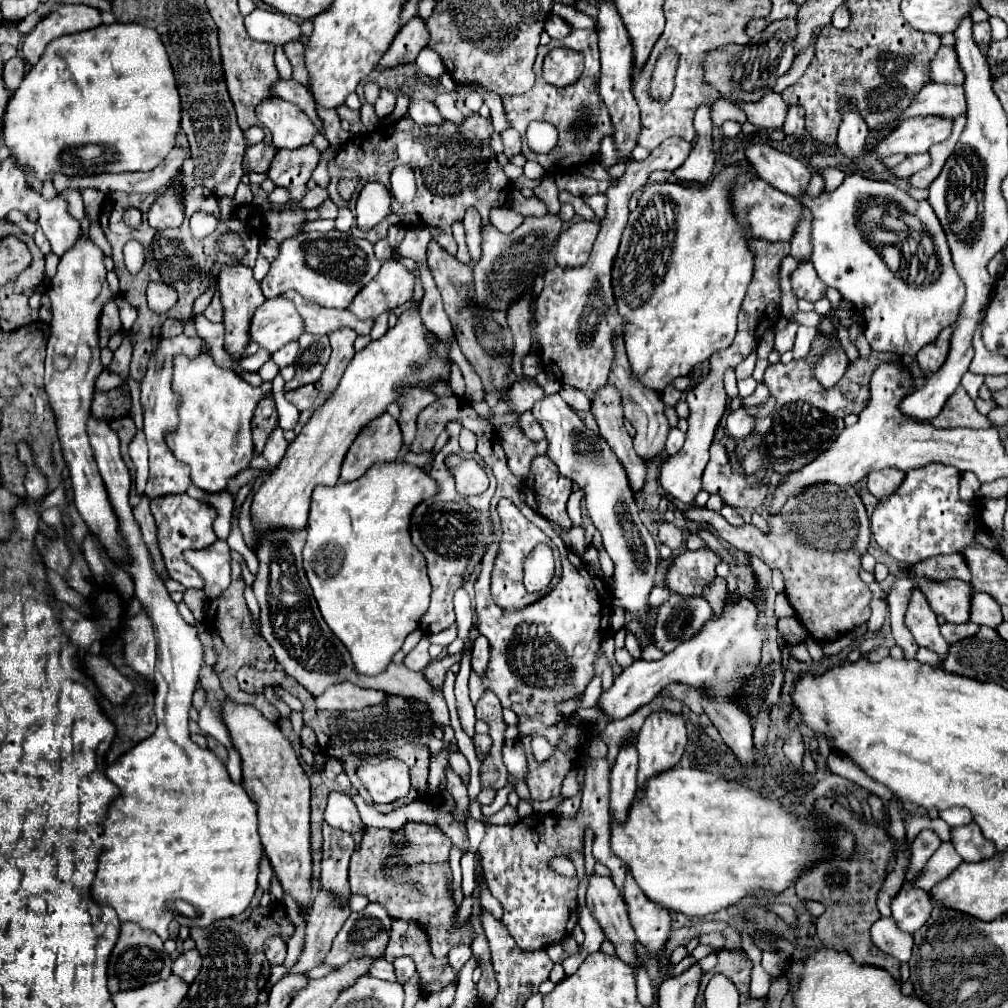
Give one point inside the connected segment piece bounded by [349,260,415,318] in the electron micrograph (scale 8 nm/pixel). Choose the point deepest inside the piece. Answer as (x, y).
(393, 286)

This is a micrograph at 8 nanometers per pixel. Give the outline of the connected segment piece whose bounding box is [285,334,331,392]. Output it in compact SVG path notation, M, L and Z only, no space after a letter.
M303 334L299 338L299 354L293 362L295 376L285 384L285 390L295 390L299 386L317 382L321 378L321 372L329 360L331 346L327 336L315 336L315 334Z

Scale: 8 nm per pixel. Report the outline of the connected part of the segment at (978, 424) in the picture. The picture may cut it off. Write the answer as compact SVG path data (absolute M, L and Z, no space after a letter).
M963 386L957 388L957 392L947 400L943 406L941 414L931 420L935 428L959 428L959 426L969 426L969 428L987 428L991 426L989 418L979 414L973 400L965 392Z

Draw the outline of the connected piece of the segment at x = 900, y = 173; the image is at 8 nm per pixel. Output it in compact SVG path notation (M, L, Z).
M923 152L923 154L911 154L905 158L905 162L901 162L899 166L895 166L891 172L897 176L897 178L909 178L913 176L915 172L927 168L931 164L931 154L929 152Z

